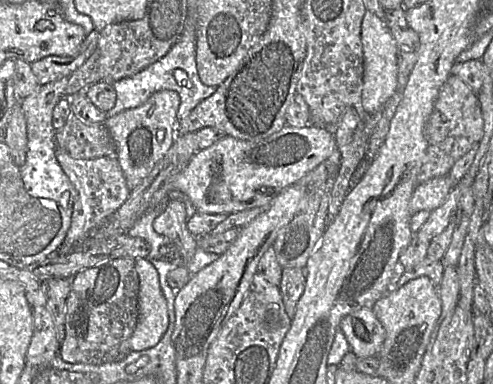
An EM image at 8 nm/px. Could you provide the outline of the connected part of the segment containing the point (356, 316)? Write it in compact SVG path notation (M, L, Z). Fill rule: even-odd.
M370 307L342 318L340 330L357 358L377 357L385 340L385 330Z

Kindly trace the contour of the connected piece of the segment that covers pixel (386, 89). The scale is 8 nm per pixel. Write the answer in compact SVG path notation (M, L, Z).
M366 10L361 23L361 42L364 66L362 106L368 116L374 116L381 113L397 85L397 45L386 22L368 10Z

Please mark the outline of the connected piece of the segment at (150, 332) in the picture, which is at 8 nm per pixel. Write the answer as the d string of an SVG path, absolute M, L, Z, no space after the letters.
M136 258L139 277L139 316L130 339L132 351L155 346L167 330L169 317L167 302L160 287L159 275L147 258Z

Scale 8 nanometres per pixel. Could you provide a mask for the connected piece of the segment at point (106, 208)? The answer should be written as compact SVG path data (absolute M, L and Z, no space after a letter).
M57 147L56 158L75 188L71 224L61 248L57 251L57 253L68 253L76 249L95 229L116 212L129 198L131 191L116 156L75 159Z

